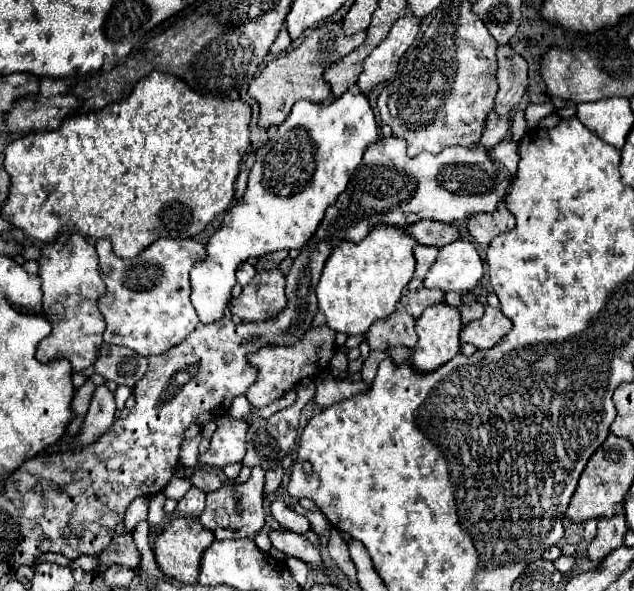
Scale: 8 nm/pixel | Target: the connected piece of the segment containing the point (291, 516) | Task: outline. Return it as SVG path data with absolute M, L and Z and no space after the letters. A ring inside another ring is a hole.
M274 500L270 510L272 510L272 516L282 524L284 530L290 530L290 532L296 532L296 534L306 534L310 530L310 524L308 524L306 516L294 512L282 500Z

